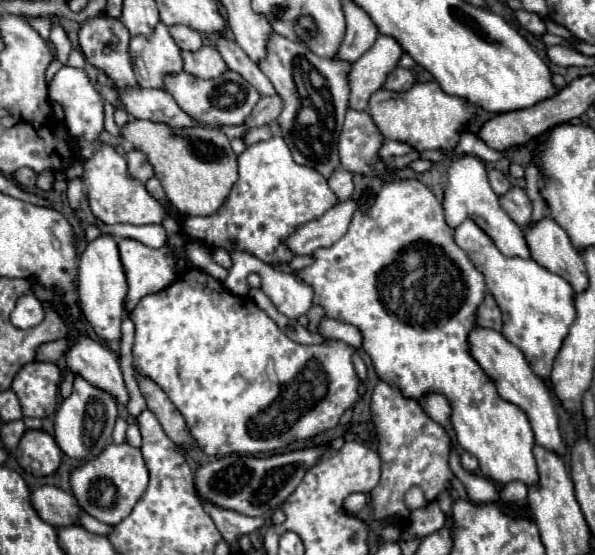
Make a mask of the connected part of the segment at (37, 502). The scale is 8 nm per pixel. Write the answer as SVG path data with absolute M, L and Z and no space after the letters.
M51 485L33 489L31 503L35 511L39 513L39 517L57 529L77 525L83 513L73 493L63 491L59 487L51 487Z

